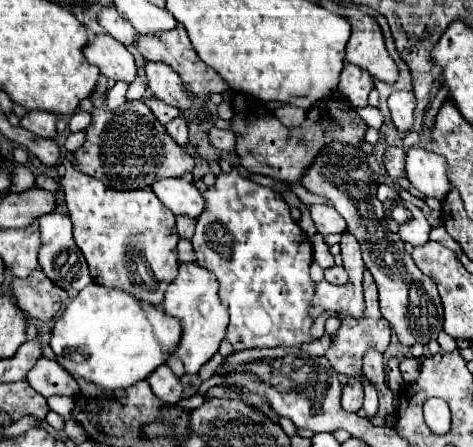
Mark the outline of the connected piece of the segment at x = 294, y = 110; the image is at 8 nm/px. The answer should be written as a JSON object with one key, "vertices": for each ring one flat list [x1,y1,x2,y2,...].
{"vertices":[[283,106,279,110,275,110,275,116,287,126,287,128,295,128,299,126,305,116,307,116,307,110,305,108,297,108,297,106]]}

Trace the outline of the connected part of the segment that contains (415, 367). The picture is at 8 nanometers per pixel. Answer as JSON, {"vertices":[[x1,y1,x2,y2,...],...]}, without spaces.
{"vertices":[[405,358,399,366,402,378,407,384,413,384,419,376,419,360,415,358]]}

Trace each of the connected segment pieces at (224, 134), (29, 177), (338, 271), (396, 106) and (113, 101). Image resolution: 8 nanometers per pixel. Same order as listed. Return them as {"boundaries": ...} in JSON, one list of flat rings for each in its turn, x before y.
{"boundaries":[[[211,128,209,130,209,142,217,150,235,150,235,134,231,130,219,130]],[[17,166,13,170,13,188,11,192,25,192,29,188,33,188,35,184,35,176,27,166]],[[331,266,331,268,325,270,325,280,329,284,335,284,335,286,347,284,347,272,345,272,343,266]],[[399,90,389,96,389,110,391,110,391,120,399,132,409,132,413,128,413,112,415,112,415,96,413,92]],[[117,82,117,86,113,86,109,90,109,106,115,108,119,104,123,104,127,98,125,98,125,92,127,92,127,84,125,82]]]}

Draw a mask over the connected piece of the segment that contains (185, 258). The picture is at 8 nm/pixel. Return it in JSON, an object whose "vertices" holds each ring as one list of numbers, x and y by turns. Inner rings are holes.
{"vertices":[[179,240,179,262,193,262,195,260,195,252,193,252,193,246,189,240]]}

